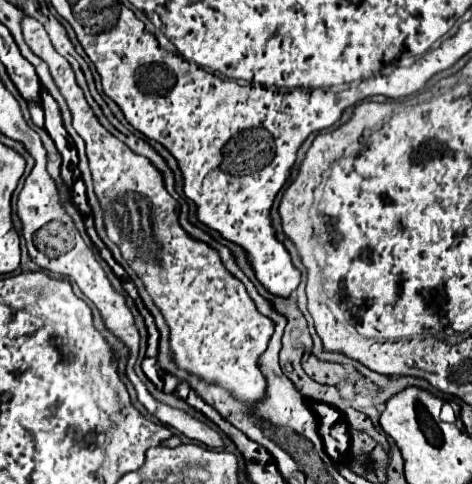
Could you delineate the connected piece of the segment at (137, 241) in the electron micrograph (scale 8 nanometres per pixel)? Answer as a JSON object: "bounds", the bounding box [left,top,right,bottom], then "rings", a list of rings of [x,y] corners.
{"bounds":[22,16,274,404],"rings":[[[26,16],[22,20],[22,30],[30,50],[48,64],[52,80],[70,108],[72,126],[86,142],[94,190],[104,208],[104,222],[110,240],[120,246],[124,260],[134,272],[138,272],[148,294],[164,314],[170,326],[170,340],[178,366],[226,388],[244,404],[256,404],[256,400],[264,396],[266,388],[266,380],[256,362],[274,332],[272,320],[256,310],[244,286],[228,274],[210,246],[192,240],[184,230],[176,232],[179,205],[162,184],[160,172],[148,158],[134,154],[96,120],[76,84],[68,60],[52,48],[44,26]]]}

